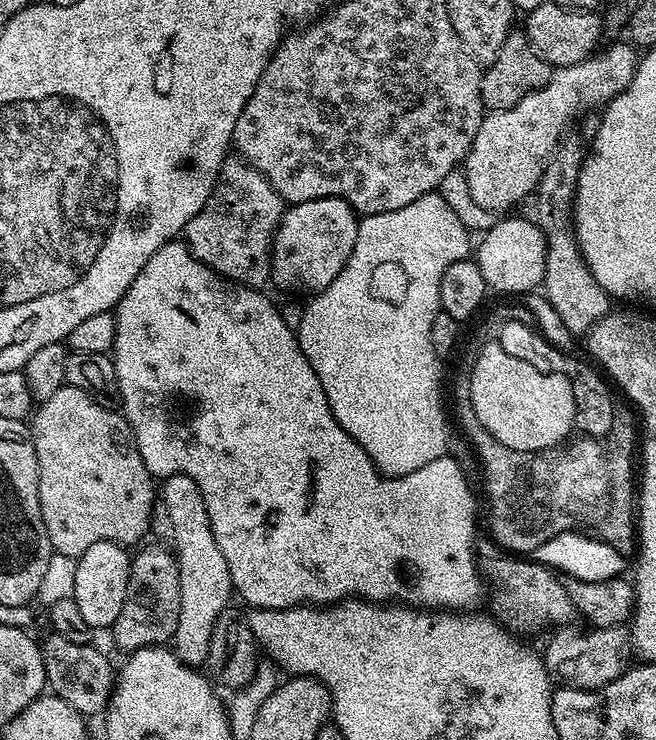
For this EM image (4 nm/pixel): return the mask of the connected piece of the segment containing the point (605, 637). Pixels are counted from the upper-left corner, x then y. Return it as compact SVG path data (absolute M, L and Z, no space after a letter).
M560 626L542 651L549 676L557 685L578 690L594 690L614 682L626 670L630 657L630 636L623 627L592 628L583 632L573 626Z

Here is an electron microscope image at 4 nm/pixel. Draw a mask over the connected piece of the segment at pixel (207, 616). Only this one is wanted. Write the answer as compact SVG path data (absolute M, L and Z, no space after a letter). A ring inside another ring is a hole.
M186 474L163 477L158 496L170 514L171 547L180 569L178 582L182 586L182 602L178 610L178 630L174 630L170 644L176 657L185 664L200 666L210 654L210 642L218 618L234 600L234 589L226 558L218 550L214 530L210 526L210 514L206 514L206 502L202 502L202 490ZM176 547L176 548L175 548Z

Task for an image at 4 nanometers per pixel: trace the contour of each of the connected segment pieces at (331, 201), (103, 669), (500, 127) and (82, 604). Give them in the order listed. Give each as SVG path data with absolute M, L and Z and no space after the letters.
M318 198L291 205L272 240L271 283L288 292L315 294L326 290L342 274L342 266L354 250L359 225L358 213L342 198Z
M53 632L48 636L40 645L47 674L47 687L51 693L74 706L85 717L101 715L107 709L109 698L115 688L115 667L112 668L107 656L93 643L70 642L68 638Z
M623 43L601 47L574 66L555 69L544 88L526 94L526 98L510 106L510 110L485 115L482 126L478 126L478 134L474 134L474 146L470 146L462 165L470 195L478 206L493 214L504 214L507 208L514 207L527 196L529 199L535 193L550 158L569 127L567 124L571 122L572 115L587 108L606 106L620 96L626 86L630 86L636 73L638 52L631 43Z
M94 542L90 550L78 557L74 570L74 594L72 599L78 602L78 610L82 619L93 630L111 629L116 623L118 614L122 614L122 606L130 595L128 583L132 569L132 556L123 544L114 542Z

